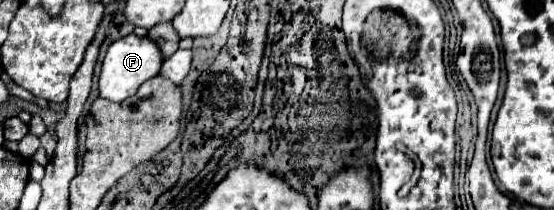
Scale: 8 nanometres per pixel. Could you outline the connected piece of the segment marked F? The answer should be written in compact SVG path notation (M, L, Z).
M127 35L117 39L101 65L101 75L99 75L99 97L101 99L109 99L109 101L123 101L131 95L135 95L135 91L139 89L141 83L145 83L147 79L155 77L161 69L161 51L159 47L147 39L147 37L137 37L137 35Z

